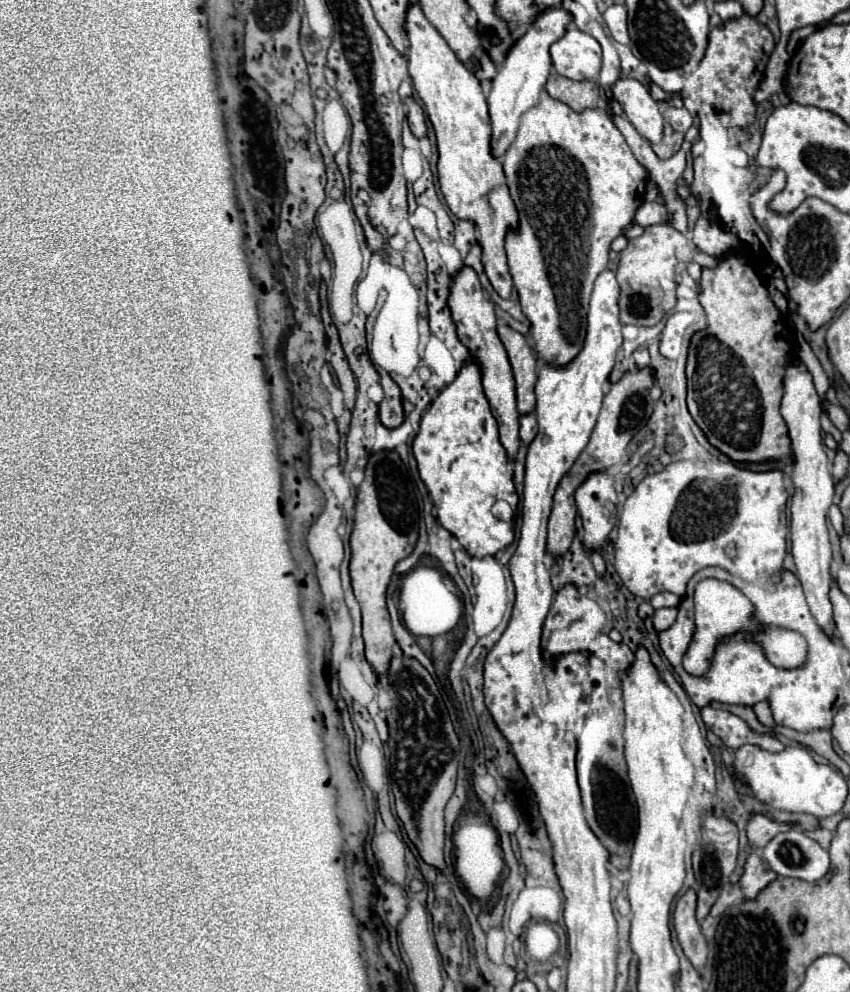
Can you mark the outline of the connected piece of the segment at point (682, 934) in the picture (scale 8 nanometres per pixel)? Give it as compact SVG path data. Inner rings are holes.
M688 890L674 908L674 930L678 934L680 946L686 954L686 958L692 962L696 970L700 970L706 964L708 956L708 942L704 934L700 932L700 924L696 920L696 892Z

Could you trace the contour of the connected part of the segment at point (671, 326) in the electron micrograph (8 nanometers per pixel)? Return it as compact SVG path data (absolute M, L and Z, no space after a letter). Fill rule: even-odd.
M678 312L668 316L660 338L660 354L664 358L678 358L682 336L684 336L684 330L690 326L690 322L692 322L692 314L688 312Z

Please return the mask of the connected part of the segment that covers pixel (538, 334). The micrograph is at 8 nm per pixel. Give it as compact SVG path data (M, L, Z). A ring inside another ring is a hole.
M548 92L540 94L540 102L536 106L532 106L530 110L526 110L520 118L520 130L516 136L516 142L508 148L508 152L502 158L502 168L504 168L504 176L510 188L510 196L516 204L518 210L518 226L514 230L508 230L506 234L506 254L508 254L508 266L510 266L510 274L514 280L514 286L518 290L520 296L520 304L522 304L522 312L528 316L530 324L532 324L532 336L536 340L536 354L540 358L544 358L550 364L568 364L580 350L584 344L584 336L586 336L586 312L588 312L588 302L590 302L590 294L592 294L592 286L596 276L606 270L608 264L608 252L610 252L610 244L616 236L624 234L632 222L634 222L634 214L638 210L638 206L644 202L644 192L646 192L646 180L648 180L648 172L646 168L634 158L632 150L628 148L624 136L620 134L620 130L614 126L614 122L610 120L610 116L606 114L604 108L592 108L592 110L584 110L584 112L574 112L572 108L568 108L566 104L562 104L560 100L554 100L548 96Z

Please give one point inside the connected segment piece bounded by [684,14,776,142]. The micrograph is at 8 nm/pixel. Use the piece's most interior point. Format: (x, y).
(735, 60)

